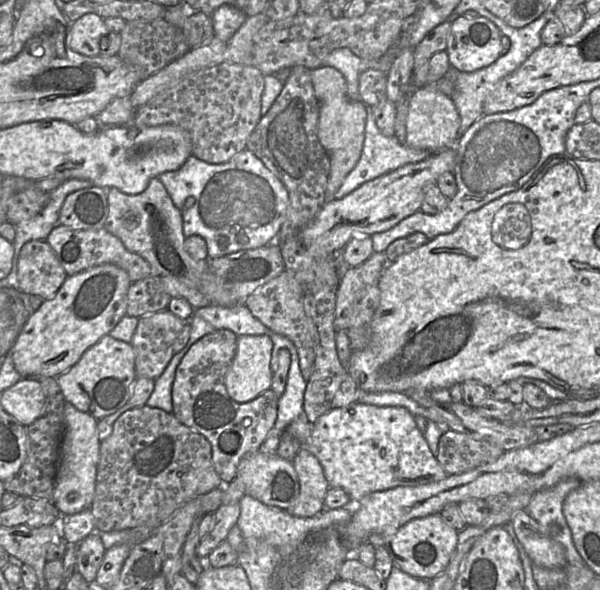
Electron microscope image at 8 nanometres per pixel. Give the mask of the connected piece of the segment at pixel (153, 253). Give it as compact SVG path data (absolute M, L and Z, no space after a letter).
M152 178L140 194L129 195L119 189L106 189L108 217L104 228L121 240L124 247L145 259L152 275L170 276L199 290L211 302L210 305L233 306L236 299L218 281L209 268L207 258L195 260L184 247L183 220L181 212L173 204L160 179Z

